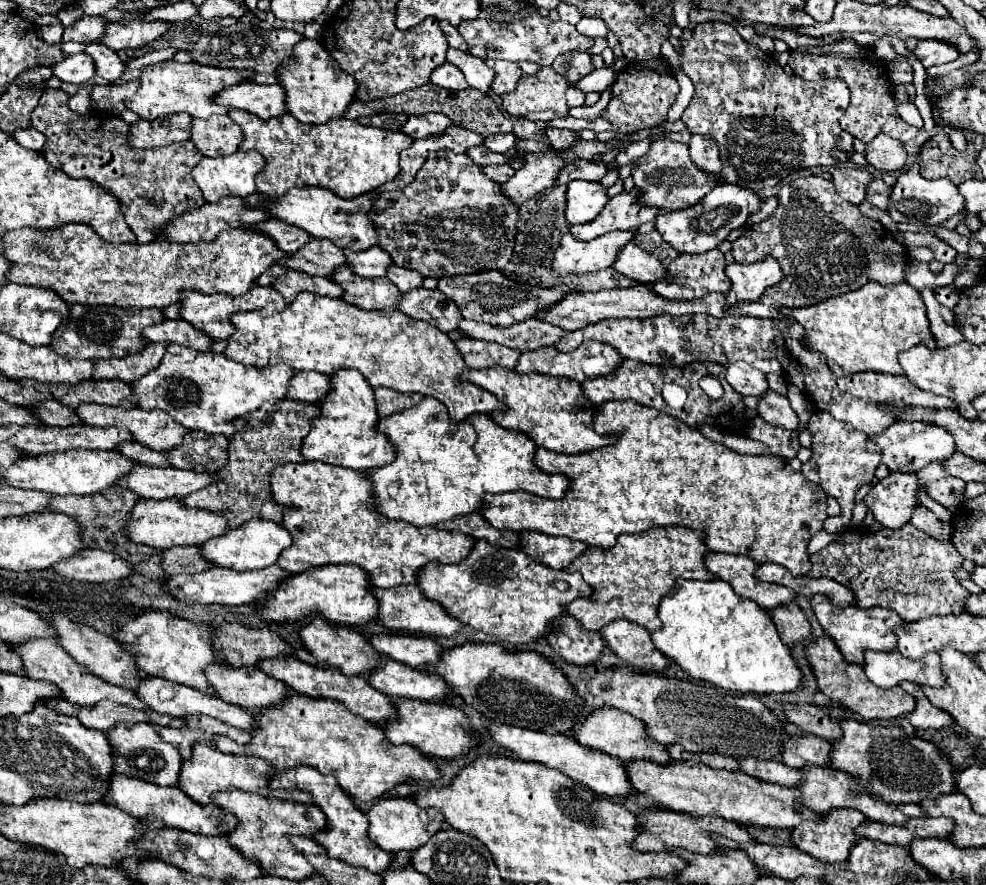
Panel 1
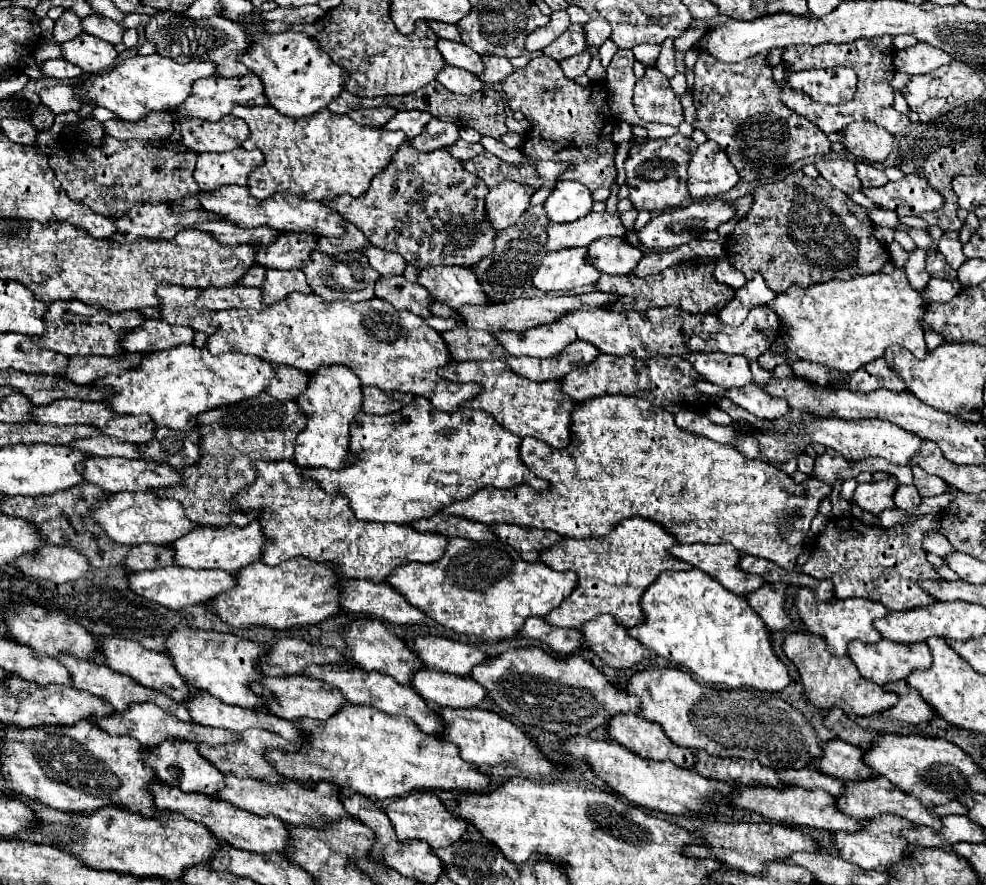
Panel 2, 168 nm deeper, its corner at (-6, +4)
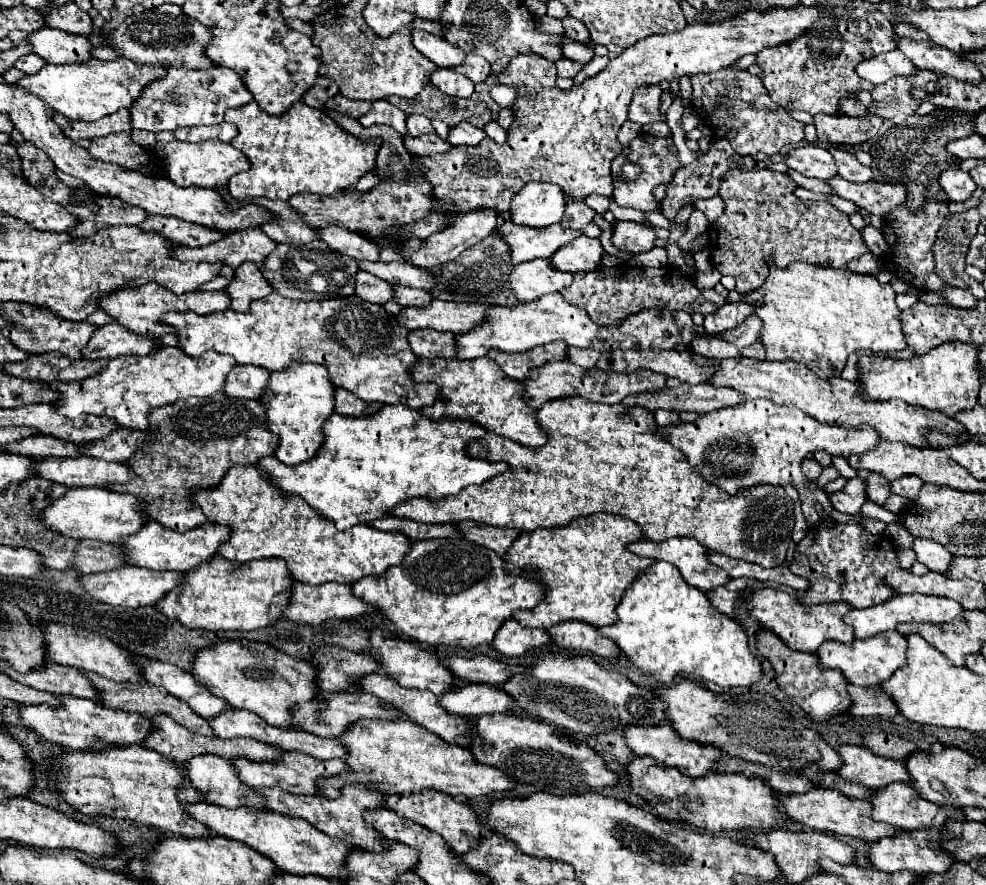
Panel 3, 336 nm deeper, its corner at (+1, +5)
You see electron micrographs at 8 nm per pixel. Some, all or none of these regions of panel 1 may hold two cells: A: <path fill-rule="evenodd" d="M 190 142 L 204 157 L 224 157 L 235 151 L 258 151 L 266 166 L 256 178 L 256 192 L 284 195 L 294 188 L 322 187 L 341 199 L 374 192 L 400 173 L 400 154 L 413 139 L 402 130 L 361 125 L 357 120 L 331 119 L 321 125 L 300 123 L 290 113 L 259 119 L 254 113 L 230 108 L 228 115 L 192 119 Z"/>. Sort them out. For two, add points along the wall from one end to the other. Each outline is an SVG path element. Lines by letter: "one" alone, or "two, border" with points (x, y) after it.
A: two, border (228, 114), (242, 132), (243, 138), (239, 144), (239, 149)

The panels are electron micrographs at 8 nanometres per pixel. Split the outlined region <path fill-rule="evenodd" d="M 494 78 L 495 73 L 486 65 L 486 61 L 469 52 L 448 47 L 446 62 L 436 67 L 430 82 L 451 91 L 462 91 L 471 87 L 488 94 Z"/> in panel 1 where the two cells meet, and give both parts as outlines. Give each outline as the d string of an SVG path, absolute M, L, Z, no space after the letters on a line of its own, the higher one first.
M448 47L446 62L455 65L463 73L469 87L483 91L483 94L488 94L491 82L495 78L495 73L486 65L486 61L479 59L479 57L474 57L469 52Z
M443 62L440 67L436 67L430 82L439 88L451 91L462 91L469 88L463 73L455 65L448 62Z

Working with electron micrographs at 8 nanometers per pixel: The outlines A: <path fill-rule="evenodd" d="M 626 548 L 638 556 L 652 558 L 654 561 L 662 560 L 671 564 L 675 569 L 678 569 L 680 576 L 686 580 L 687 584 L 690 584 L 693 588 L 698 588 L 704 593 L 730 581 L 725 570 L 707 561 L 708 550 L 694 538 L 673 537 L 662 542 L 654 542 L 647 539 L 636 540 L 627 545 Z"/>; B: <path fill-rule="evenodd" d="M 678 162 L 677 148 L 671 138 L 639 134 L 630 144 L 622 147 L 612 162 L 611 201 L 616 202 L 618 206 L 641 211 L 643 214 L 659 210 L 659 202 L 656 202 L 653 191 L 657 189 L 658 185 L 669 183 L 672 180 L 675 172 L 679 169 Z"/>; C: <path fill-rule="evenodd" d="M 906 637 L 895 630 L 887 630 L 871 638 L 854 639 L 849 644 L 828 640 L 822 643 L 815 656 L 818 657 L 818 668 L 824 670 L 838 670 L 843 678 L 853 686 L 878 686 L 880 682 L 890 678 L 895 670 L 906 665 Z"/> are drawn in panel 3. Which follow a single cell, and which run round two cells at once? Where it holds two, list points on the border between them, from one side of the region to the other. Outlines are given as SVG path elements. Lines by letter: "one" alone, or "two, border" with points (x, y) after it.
A: one
B: one
C: one

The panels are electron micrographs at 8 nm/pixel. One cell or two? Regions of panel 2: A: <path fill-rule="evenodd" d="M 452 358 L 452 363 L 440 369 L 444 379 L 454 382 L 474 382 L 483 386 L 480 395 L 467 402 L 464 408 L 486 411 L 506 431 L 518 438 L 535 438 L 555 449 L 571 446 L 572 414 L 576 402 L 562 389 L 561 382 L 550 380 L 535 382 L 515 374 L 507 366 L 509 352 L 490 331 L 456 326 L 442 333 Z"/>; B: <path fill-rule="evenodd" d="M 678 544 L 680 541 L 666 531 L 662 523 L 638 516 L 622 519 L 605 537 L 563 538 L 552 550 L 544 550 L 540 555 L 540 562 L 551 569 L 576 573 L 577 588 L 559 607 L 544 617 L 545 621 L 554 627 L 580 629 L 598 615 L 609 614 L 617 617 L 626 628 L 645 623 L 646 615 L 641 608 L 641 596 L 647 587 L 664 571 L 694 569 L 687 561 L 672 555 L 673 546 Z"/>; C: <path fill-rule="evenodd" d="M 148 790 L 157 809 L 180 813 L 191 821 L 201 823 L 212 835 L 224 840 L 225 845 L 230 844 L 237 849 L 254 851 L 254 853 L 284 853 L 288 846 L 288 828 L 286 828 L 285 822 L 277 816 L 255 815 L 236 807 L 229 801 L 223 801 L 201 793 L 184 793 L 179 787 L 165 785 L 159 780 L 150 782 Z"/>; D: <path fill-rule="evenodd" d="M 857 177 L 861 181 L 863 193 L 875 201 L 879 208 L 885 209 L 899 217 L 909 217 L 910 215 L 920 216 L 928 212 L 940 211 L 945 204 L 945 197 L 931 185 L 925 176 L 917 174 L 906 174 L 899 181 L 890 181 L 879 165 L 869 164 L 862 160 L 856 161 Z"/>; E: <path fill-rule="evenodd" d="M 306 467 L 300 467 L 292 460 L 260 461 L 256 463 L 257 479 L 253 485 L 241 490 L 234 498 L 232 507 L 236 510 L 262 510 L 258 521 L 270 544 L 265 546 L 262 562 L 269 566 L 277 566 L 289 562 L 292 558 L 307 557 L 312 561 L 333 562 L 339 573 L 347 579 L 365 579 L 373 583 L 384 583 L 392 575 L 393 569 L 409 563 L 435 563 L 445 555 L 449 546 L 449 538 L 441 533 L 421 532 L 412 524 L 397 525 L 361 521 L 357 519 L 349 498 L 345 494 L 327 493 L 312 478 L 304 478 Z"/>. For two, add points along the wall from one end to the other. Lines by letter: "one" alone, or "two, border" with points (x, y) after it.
A: two, border (452, 361), (493, 359), (505, 361)
B: one
C: one
D: two, border (889, 182), (882, 186), (862, 189)
E: one

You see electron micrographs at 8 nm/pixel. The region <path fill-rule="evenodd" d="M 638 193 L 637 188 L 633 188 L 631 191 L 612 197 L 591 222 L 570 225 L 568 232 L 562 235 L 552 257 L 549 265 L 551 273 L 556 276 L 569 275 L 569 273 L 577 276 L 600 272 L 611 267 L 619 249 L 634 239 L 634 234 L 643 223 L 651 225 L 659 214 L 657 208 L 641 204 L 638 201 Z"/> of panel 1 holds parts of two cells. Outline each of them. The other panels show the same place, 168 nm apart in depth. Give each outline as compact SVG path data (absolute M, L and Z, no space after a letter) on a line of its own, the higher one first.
M633 188L631 191L612 197L610 201L607 201L606 207L603 207L603 210L599 212L599 215L597 215L595 219L581 225L570 225L570 227L568 227L568 233L570 233L574 239L578 239L578 241L592 241L592 239L610 233L610 231L637 233L643 223L651 225L656 215L659 214L657 208L641 204L641 202L638 201L638 193L637 188Z
M610 231L592 239L578 241L570 233L562 235L549 267L556 276L583 275L611 267L619 249L634 239L635 233Z

